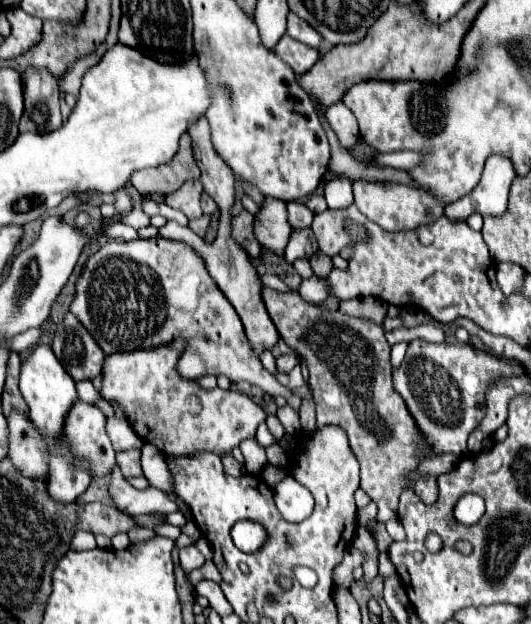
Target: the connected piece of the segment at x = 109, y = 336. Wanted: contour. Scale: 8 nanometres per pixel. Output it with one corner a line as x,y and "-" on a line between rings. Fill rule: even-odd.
160,236
152,240
138,238
132,242
106,242
96,254
88,258
82,274
78,276
70,312
82,320
104,354
156,348
172,342
174,336
182,336
188,342
188,348
178,362
178,372
184,378
198,380
200,376
222,374
230,382
246,380
254,386
260,386
270,396
286,396
294,410
300,408
300,400
264,370
244,334
244,326
236,310
206,272
204,260
184,242
174,242
-
190,274
200,278
200,286
196,306
186,310
184,304
172,304
174,300
168,300
168,294
174,288
182,290
182,280

